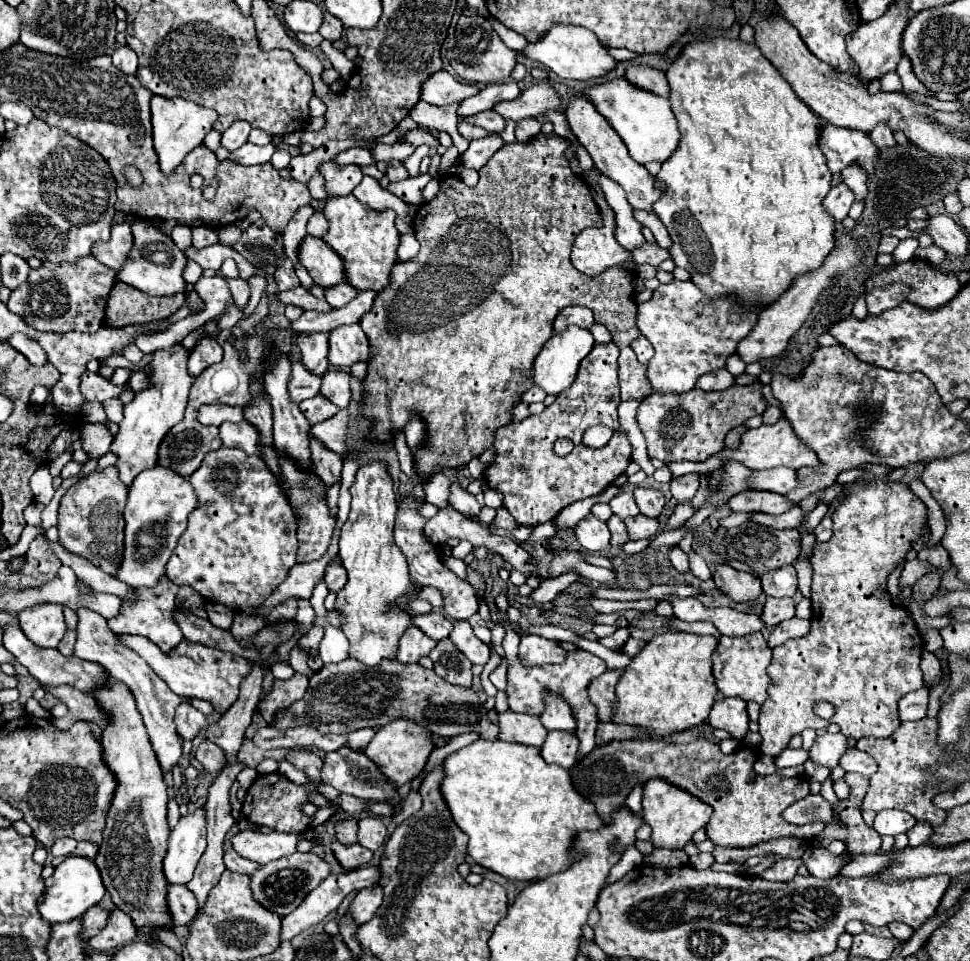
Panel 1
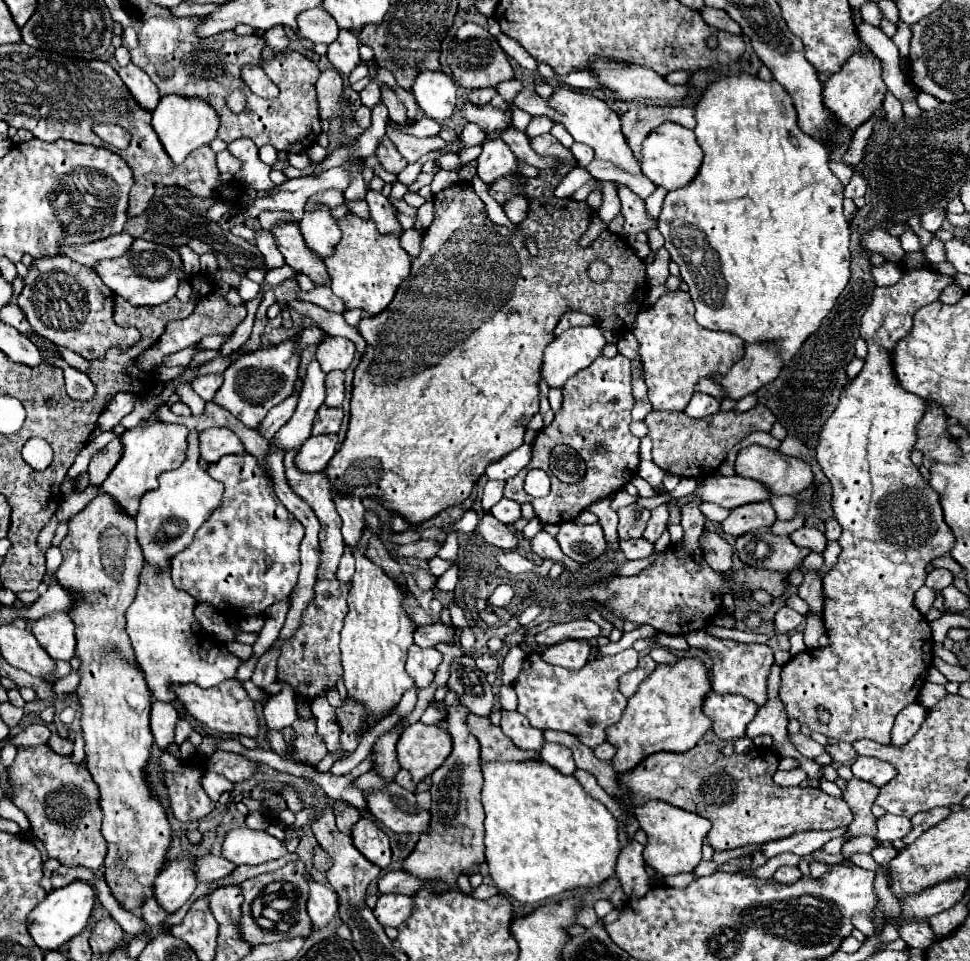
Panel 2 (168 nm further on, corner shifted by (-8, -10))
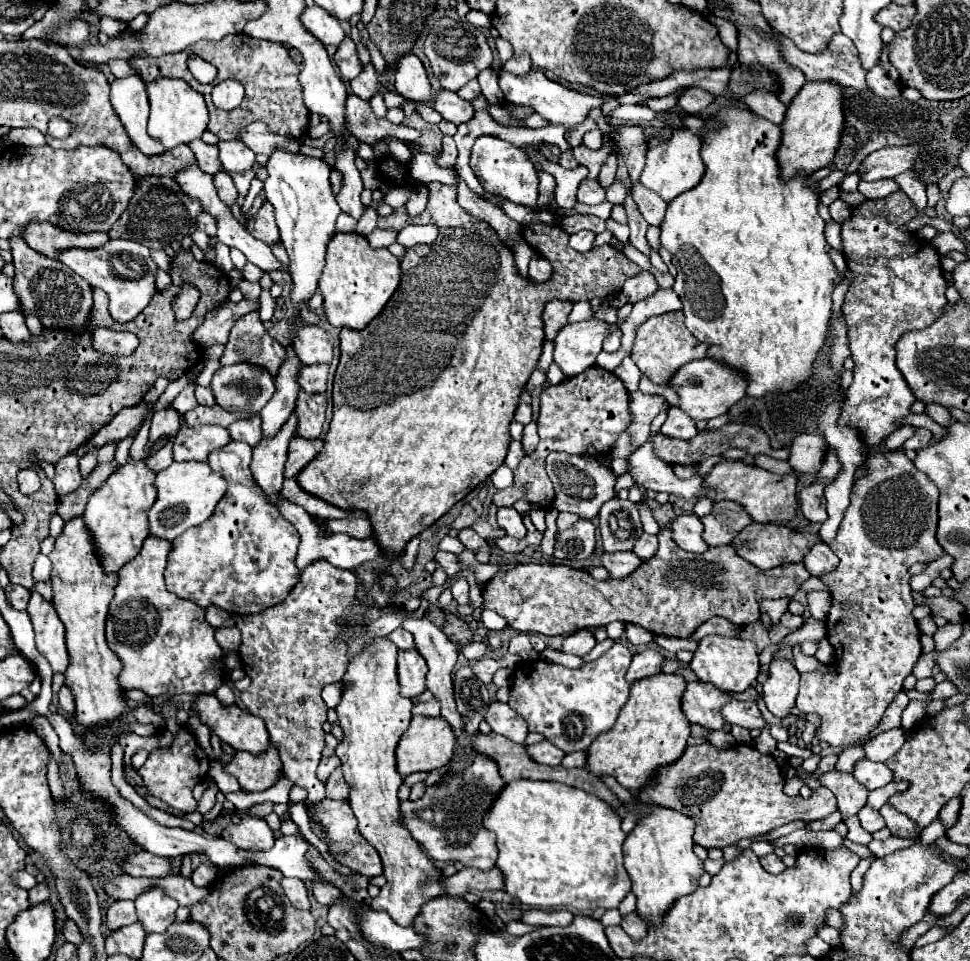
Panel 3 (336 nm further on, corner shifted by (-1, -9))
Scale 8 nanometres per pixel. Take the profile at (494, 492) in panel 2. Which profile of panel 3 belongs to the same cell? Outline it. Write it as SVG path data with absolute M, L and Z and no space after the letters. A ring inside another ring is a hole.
M500 465L500 467L490 475L490 481L492 481L492 485L494 485L496 489L504 489L504 487L508 487L508 485L514 483L512 471L510 471L506 465Z

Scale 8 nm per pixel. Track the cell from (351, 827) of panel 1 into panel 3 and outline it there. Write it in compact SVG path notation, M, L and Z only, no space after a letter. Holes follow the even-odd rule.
M342 769L332 771L326 781L326 797L334 799L334 801L346 801L348 795L350 795L350 791L348 791L348 783L344 781Z

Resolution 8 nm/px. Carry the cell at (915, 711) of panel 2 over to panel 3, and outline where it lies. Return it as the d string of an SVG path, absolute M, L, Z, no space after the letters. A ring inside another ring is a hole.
M896 727L896 729L890 729L890 731L884 731L876 737L872 737L870 741L864 743L864 751L866 751L866 757L872 759L872 761L886 761L890 759L896 751L900 751L900 747L904 745L904 729L902 727Z

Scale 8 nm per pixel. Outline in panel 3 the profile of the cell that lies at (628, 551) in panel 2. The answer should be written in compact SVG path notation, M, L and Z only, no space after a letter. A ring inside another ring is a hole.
M616 551L616 553L604 553L602 555L602 565L608 569L610 577L626 577L632 573L642 561L634 551Z

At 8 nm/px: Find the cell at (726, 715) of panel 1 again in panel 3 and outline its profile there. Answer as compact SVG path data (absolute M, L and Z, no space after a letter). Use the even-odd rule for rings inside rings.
M694 681L688 683L682 695L682 709L690 723L698 723L708 731L718 731L726 727L726 721L720 711L728 701L732 701L732 697L714 687L712 683Z

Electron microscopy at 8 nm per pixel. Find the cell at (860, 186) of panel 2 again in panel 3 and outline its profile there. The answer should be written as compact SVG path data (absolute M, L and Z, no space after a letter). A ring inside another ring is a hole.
M882 147L864 159L856 173L862 181L896 177L912 167L916 153L916 147Z

